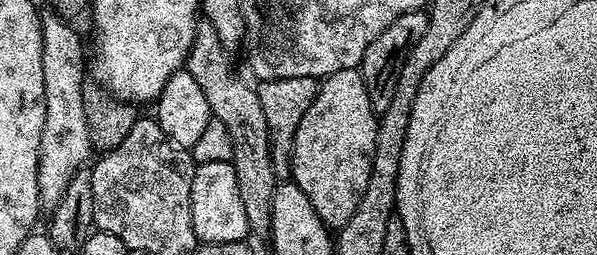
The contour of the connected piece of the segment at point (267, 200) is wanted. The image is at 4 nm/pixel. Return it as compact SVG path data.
M201 22L196 28L196 36L188 54L186 69L190 73L190 77L194 77L194 81L198 81L198 86L202 88L206 101L210 101L212 118L222 121L222 125L226 125L226 129L230 129L230 142L234 145L232 164L234 173L238 177L238 193L242 197L242 206L246 208L248 226L253 232L268 233L270 232L270 209L278 177L274 173L270 158L270 137L266 129L266 116L262 114L262 101L258 101L256 87L253 84L243 83L236 76L236 71L232 68L232 58L233 56L222 45L222 41L218 41L218 33L214 33L214 29L208 22Z

